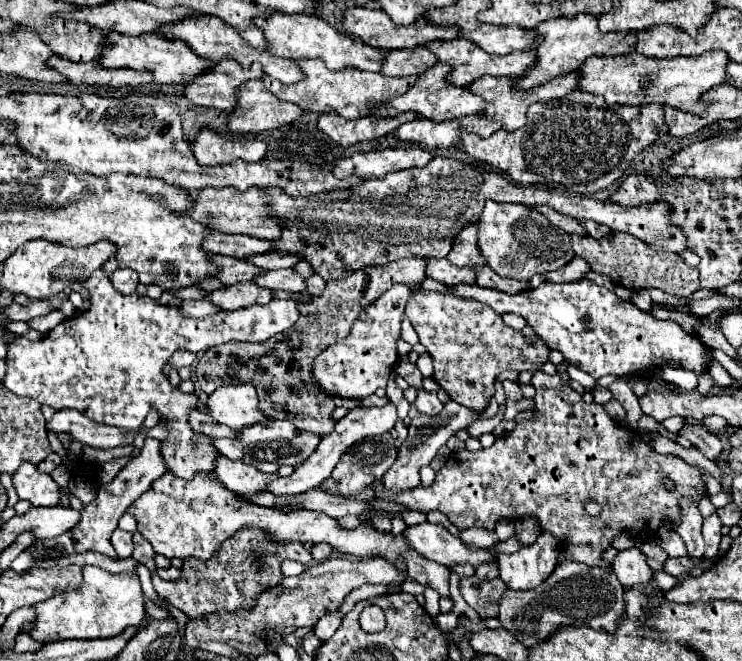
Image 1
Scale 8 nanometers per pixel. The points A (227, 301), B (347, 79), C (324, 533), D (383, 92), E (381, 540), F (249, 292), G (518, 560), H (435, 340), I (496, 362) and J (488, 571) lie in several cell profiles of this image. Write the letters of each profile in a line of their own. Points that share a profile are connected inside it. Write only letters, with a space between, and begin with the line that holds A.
A F
B D
C E
G
H I
J

